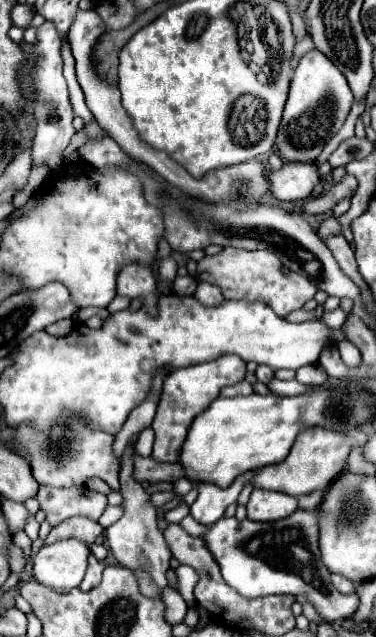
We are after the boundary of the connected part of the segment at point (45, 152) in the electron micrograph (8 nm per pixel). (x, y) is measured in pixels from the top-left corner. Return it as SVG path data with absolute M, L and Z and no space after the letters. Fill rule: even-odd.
M46 21L38 27L38 41L34 43L34 55L36 55L36 71L34 71L34 87L38 93L38 99L34 103L34 115L36 115L36 137L32 145L32 163L42 165L50 171L58 171L62 167L62 153L68 147L72 135L76 133L72 127L72 107L68 99L66 81L62 75L62 55L60 55L60 35L56 27Z

